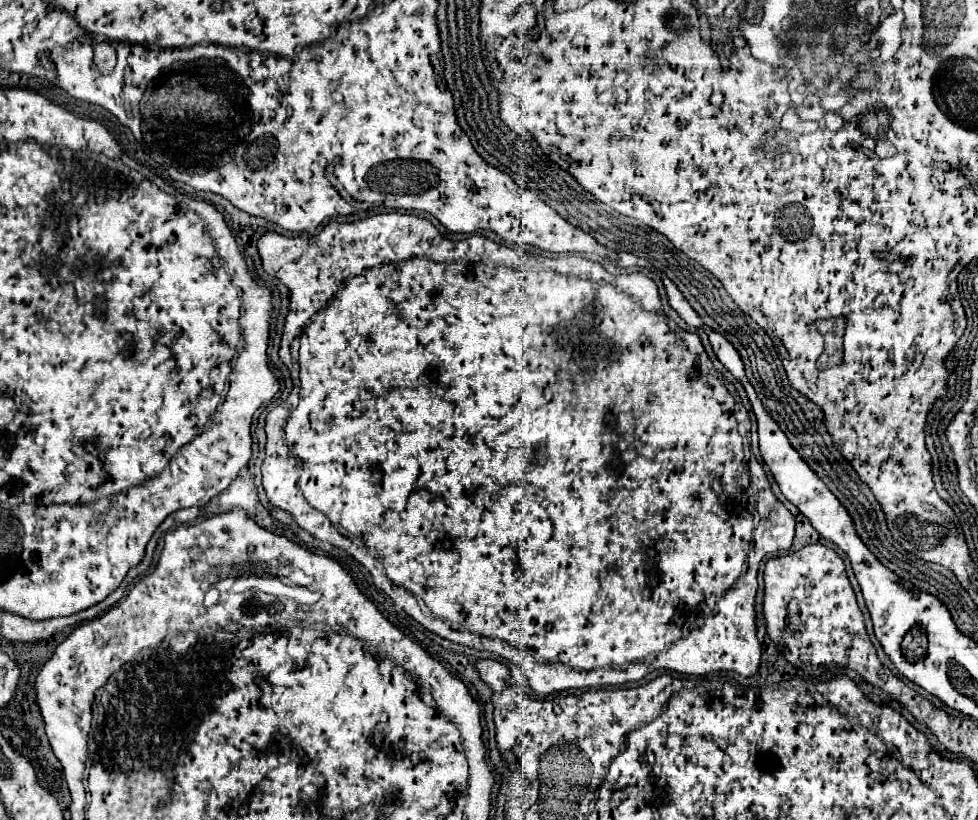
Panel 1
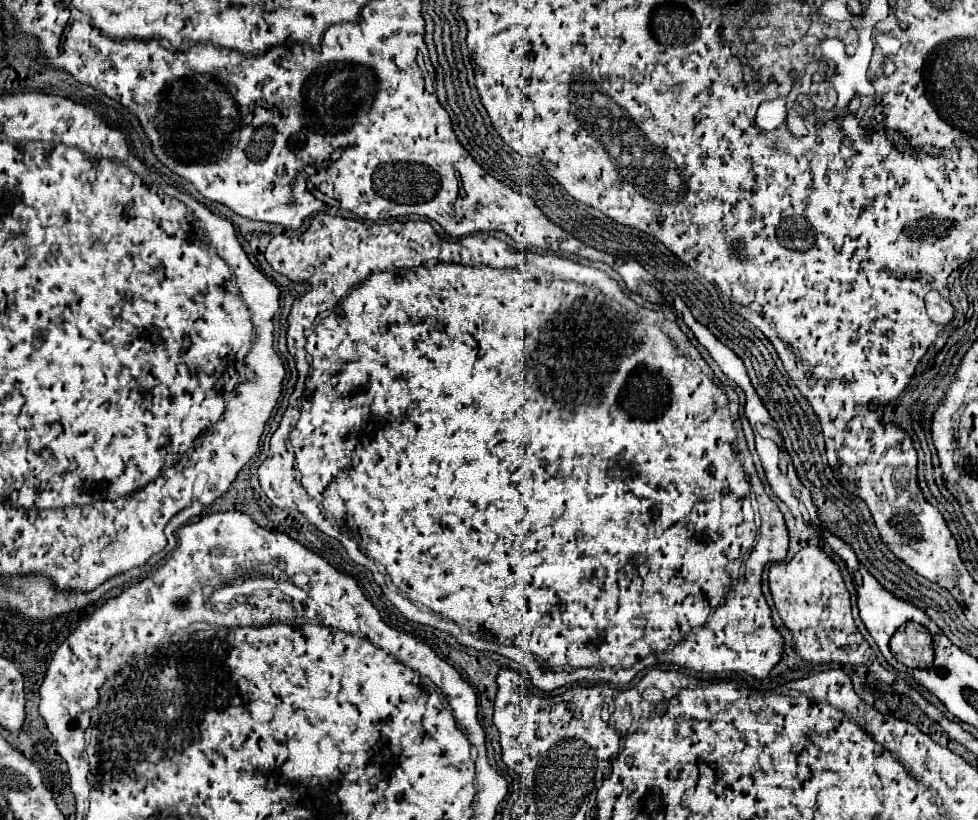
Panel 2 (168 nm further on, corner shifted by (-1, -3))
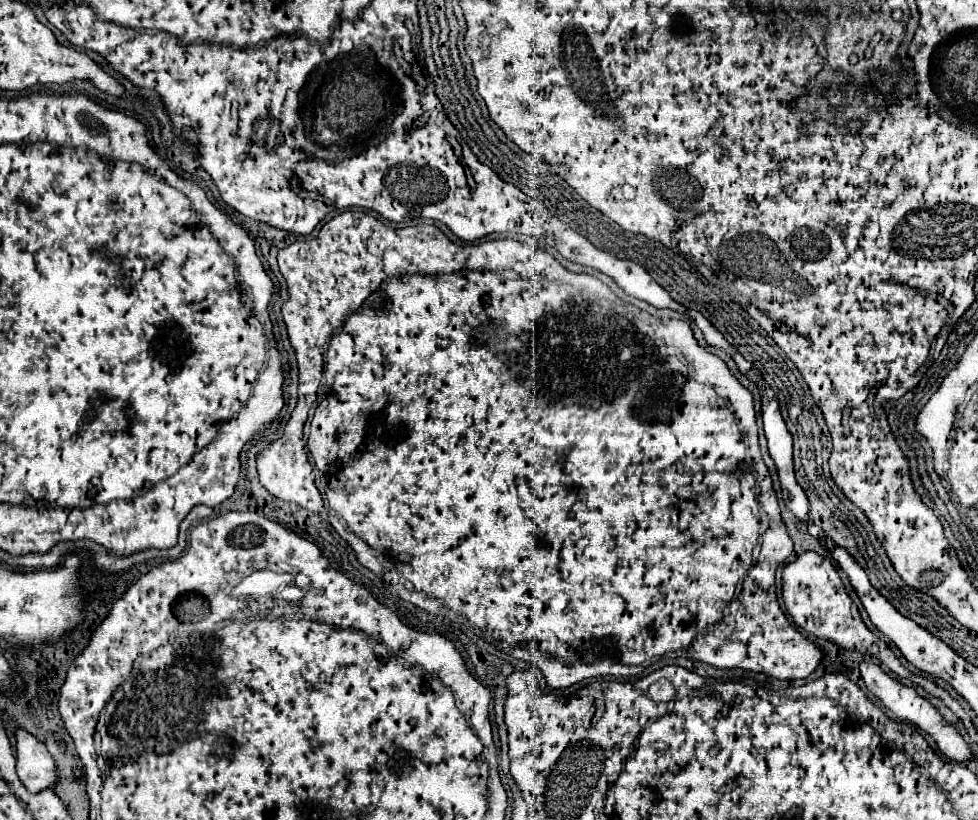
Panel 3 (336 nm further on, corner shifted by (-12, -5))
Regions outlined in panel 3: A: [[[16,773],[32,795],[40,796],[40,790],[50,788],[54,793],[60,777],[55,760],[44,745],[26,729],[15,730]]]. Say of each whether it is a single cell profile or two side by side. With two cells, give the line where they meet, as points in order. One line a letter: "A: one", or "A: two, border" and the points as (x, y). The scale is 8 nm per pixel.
A: one

